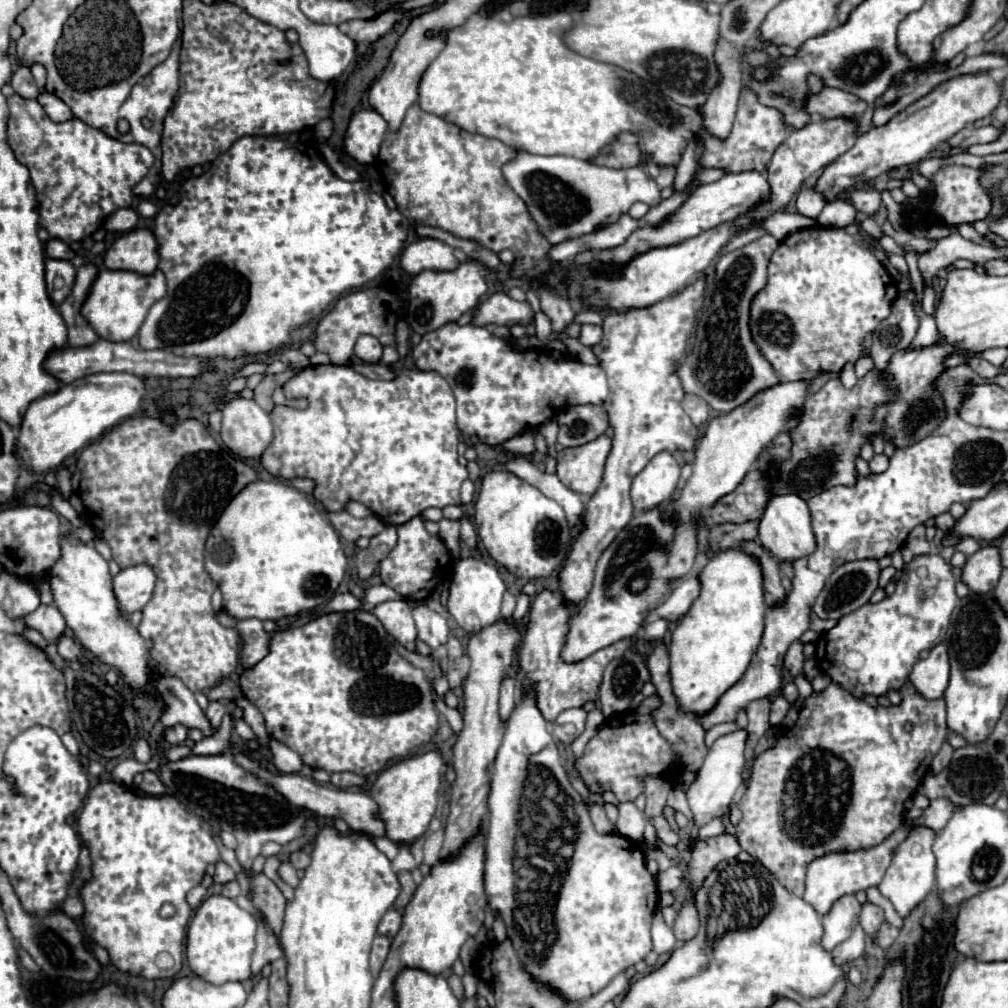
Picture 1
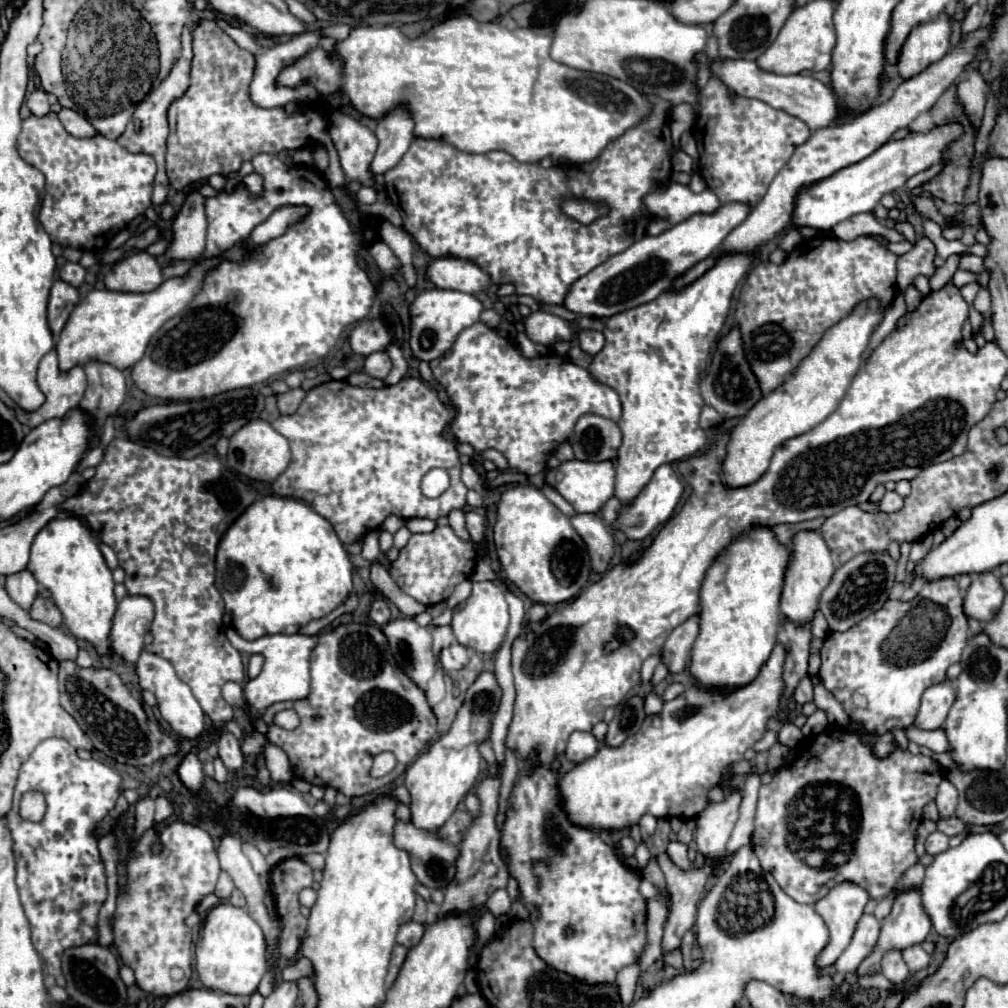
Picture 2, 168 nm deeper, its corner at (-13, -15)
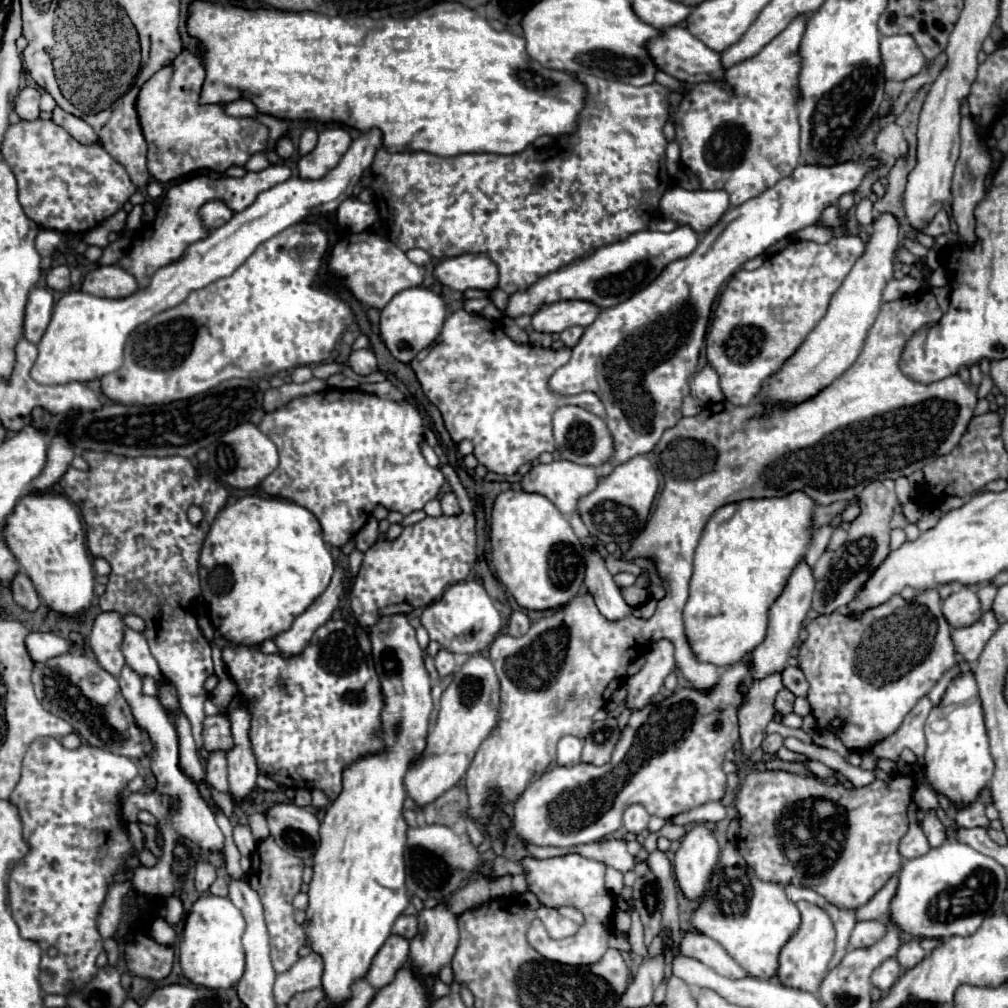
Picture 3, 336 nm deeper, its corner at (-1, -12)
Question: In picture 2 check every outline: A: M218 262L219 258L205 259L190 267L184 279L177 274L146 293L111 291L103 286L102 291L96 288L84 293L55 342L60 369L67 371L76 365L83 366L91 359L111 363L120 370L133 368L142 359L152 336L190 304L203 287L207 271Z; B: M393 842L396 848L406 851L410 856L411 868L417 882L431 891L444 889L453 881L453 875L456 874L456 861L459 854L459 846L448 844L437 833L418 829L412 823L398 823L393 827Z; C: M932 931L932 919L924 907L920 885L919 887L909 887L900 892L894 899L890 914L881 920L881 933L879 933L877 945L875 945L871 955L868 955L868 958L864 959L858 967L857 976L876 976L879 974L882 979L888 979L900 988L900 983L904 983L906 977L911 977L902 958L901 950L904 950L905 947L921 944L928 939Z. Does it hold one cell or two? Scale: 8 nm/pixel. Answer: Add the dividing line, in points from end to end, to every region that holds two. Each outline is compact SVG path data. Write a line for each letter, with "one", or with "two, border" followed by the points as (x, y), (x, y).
A: one
B: one
C: two, border (900, 950), (893, 947), (883, 953), (880, 957), (879, 973)

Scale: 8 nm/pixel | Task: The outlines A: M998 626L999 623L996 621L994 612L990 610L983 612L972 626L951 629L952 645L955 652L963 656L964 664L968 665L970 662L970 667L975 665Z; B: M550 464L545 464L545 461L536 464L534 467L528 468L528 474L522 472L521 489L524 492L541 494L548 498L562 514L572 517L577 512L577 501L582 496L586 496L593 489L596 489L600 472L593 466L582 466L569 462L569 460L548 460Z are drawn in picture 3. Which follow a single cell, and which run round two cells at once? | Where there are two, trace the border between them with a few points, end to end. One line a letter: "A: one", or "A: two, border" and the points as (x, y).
A: one
B: one

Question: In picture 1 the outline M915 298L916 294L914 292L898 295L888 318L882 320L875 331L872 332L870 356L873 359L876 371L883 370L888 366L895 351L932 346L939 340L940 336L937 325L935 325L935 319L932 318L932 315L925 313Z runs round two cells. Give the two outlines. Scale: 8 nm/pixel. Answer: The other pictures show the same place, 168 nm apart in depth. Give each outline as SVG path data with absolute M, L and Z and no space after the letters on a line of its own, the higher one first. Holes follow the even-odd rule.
M914 292L898 295L888 318L882 320L872 332L870 356L876 371L888 366L895 351L908 349L912 345L919 328L918 316L912 305L915 298Z
M913 299L912 305L914 305L915 314L918 316L919 328L909 348L932 346L940 338L935 319L932 318L932 315L925 313L916 299Z

